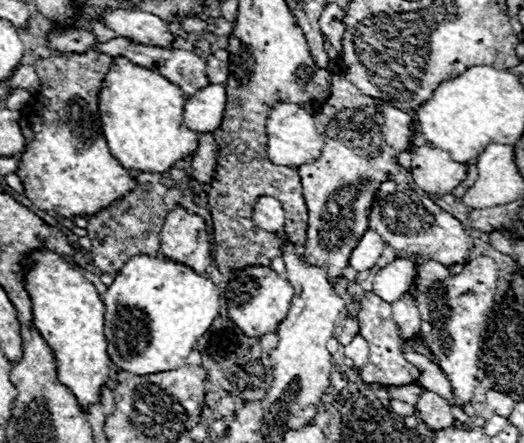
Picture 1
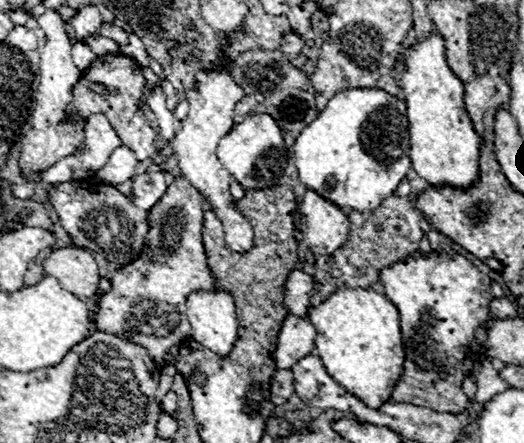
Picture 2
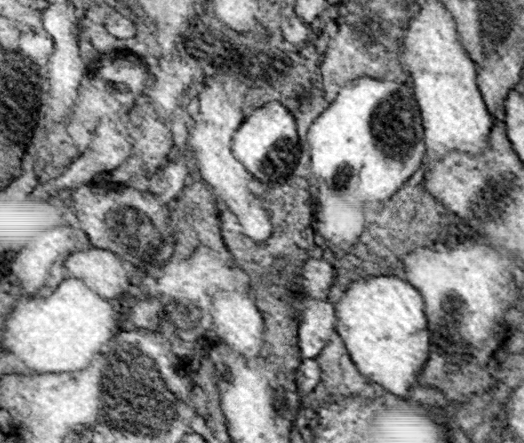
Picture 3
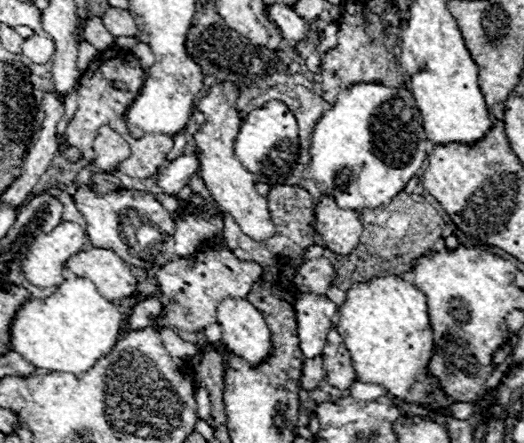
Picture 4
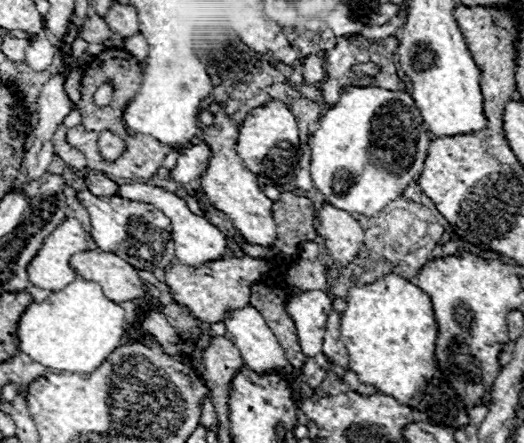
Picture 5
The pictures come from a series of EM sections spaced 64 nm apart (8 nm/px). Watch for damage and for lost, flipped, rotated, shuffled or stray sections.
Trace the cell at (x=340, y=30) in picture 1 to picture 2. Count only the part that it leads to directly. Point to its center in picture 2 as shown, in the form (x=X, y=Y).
(x=167, y=427)

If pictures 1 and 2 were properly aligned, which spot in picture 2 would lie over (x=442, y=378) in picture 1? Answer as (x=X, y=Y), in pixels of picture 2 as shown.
(x=75, y=62)

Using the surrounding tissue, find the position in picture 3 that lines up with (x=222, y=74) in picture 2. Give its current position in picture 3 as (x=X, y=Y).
(x=231, y=67)

